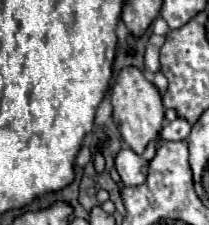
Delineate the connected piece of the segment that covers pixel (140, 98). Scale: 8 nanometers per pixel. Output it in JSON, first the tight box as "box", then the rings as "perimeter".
{"box":[112,66,164,154],"perimeter":[[[126,66],[116,78],[114,90],[112,90],[112,106],[114,106],[114,122],[118,124],[118,130],[122,134],[122,140],[136,152],[142,154],[148,142],[156,140],[164,126],[164,106],[162,98],[152,82],[144,78],[144,74],[136,66]]]}

